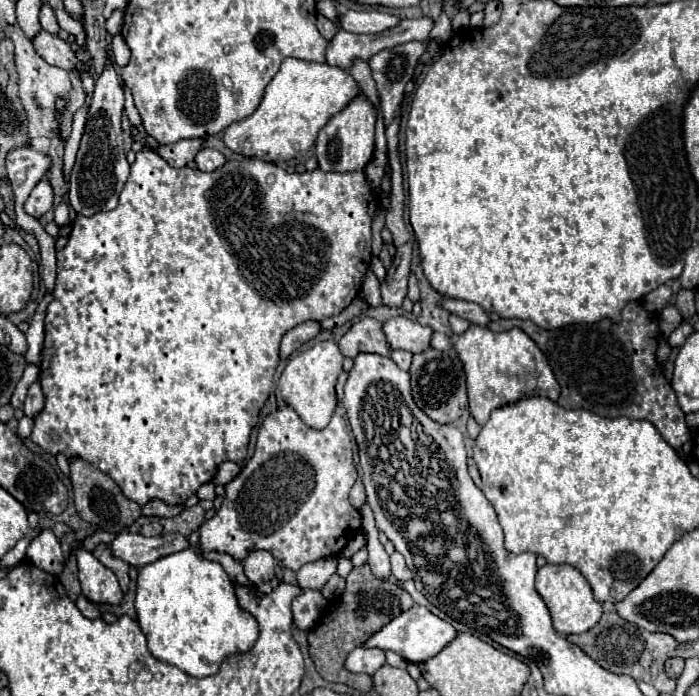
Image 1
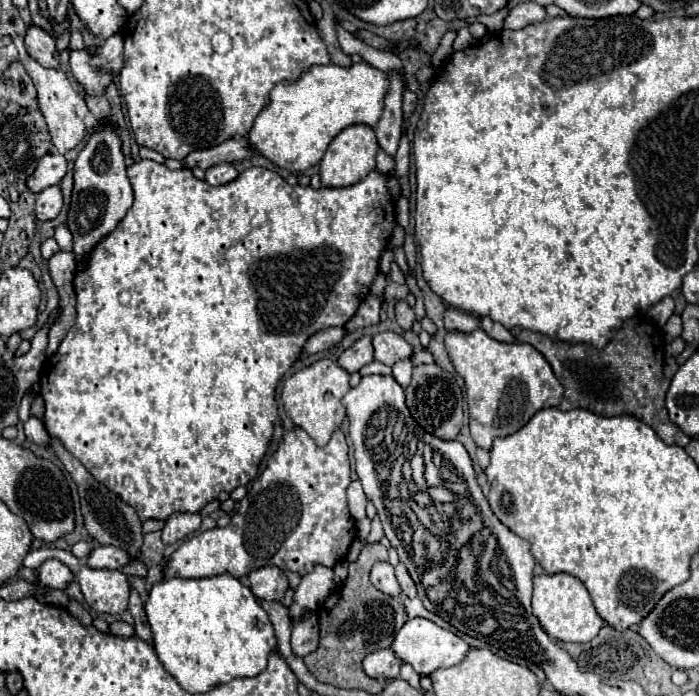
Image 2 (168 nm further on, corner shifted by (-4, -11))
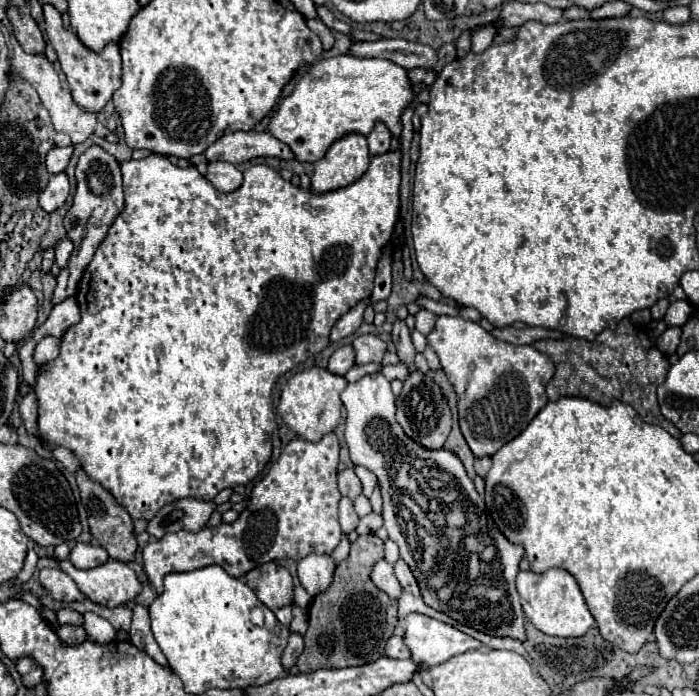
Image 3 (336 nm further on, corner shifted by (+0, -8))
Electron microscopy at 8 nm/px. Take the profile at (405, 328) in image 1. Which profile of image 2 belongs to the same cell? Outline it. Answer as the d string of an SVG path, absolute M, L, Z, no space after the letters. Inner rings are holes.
M381 332L373 336L375 346L375 360L393 366L397 360L405 360L413 356L413 346L395 332Z

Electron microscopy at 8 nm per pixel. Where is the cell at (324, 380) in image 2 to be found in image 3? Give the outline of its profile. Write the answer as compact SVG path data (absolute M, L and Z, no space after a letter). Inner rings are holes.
M313 367L309 371L293 375L281 389L279 415L285 425L307 441L319 441L323 435L331 433L341 421L341 391L347 387L347 381L339 375L329 373L327 369Z

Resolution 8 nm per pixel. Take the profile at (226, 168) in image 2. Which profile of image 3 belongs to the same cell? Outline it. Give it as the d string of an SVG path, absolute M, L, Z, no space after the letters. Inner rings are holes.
M213 161L213 163L209 163L207 179L209 179L211 185L213 185L215 189L219 189L221 193L233 193L233 191L237 191L237 189L241 187L243 173L241 173L233 163Z

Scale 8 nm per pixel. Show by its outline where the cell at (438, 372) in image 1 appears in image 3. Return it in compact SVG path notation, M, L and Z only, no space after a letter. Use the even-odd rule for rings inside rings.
M419 371L411 373L405 383L403 391L397 399L397 423L403 427L405 435L423 445L425 449L441 449L449 431L451 431L451 411L447 407L447 399L443 397L441 389Z

